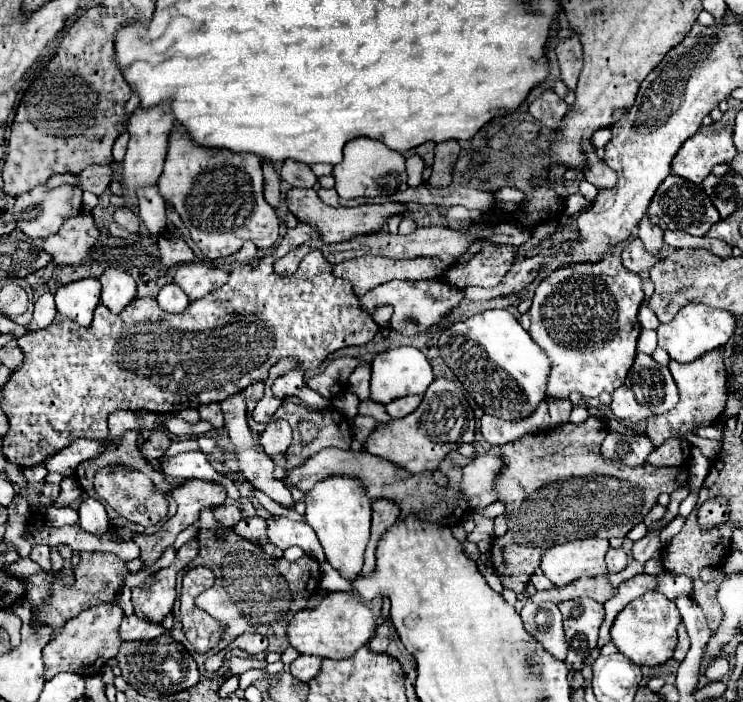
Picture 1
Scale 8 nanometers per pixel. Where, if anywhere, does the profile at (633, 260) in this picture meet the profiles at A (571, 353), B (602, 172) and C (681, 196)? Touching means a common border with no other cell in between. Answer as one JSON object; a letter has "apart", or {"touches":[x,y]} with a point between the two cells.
{"A":{"touches":[627,268]},"B":"apart","C":"apart"}

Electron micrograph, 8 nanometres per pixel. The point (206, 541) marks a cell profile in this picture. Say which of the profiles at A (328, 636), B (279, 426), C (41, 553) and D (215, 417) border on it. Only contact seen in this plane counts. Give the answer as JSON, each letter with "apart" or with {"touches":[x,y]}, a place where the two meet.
{"A":{"touches":[290,620]},"B":"apart","C":"apart","D":"apart"}

